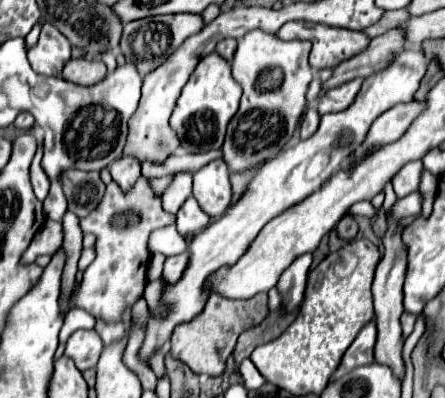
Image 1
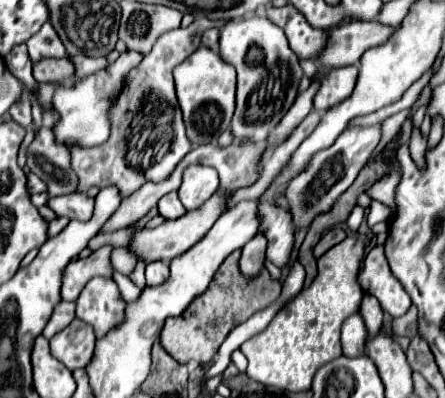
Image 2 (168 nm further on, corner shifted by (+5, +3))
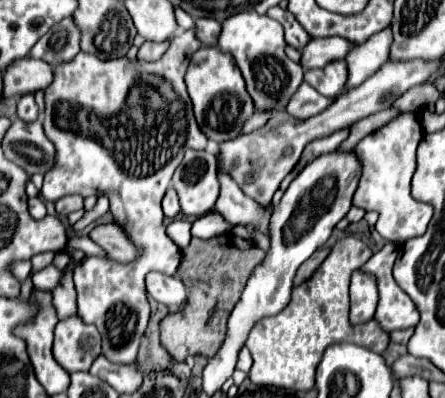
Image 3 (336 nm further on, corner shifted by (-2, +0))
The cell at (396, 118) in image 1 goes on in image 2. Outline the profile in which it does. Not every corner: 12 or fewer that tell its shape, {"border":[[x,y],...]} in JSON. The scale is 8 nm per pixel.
{"border":[[346,129],[286,187],[294,231],[328,213],[382,137]]}

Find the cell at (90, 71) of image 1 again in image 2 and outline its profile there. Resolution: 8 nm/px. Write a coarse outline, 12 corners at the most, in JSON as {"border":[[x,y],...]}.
{"border":[[68,57],[34,63],[38,83],[58,83],[74,75]]}

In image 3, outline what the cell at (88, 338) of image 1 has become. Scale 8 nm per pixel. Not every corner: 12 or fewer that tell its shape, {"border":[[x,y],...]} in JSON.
{"border":[[81,318],[57,324],[53,356],[67,372],[89,370],[101,336]]}

